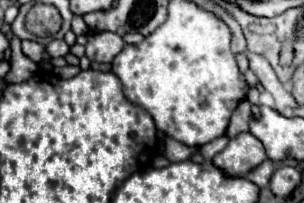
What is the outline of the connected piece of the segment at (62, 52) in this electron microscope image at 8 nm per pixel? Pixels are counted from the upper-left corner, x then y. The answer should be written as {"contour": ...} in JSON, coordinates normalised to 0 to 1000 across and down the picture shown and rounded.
{"contour":[[[171,197],[171,207],[151,227],[151,256],[158,256],[158,276],[191,286],[191,276],[217,276],[217,266],[230,256],[230,236],[224,236],[224,217],[217,217],[211,197]]]}

